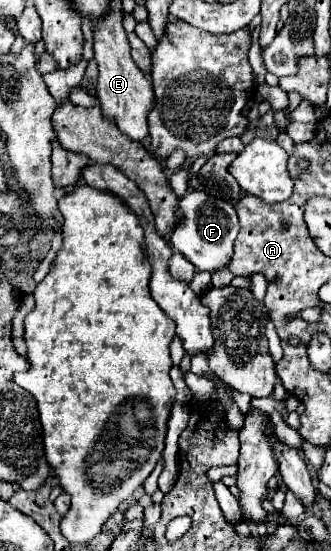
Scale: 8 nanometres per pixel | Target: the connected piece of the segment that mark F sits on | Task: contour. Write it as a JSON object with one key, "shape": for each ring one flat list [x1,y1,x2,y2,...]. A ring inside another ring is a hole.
{"shape":[[188,191,180,201,180,209,184,213,184,221,170,235,172,247,178,249,196,267,196,271,214,273,224,269,230,263,234,239,238,235,238,217,234,207,224,199,216,199,200,191]]}

